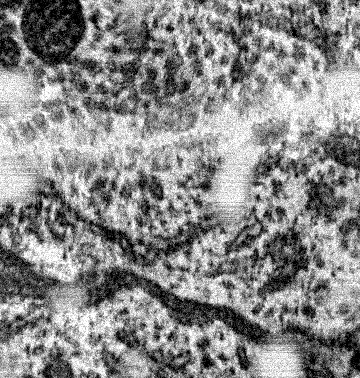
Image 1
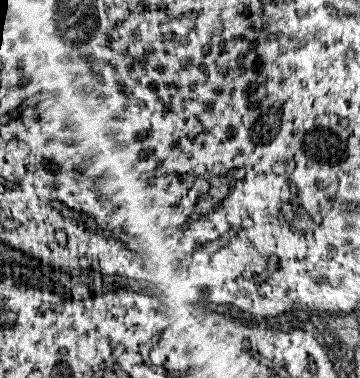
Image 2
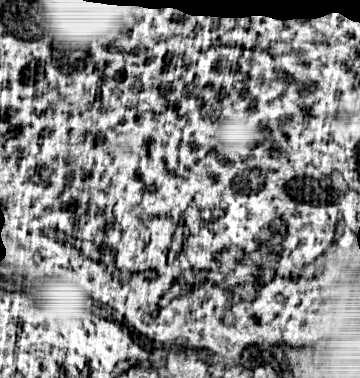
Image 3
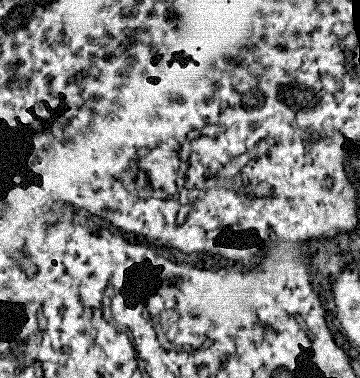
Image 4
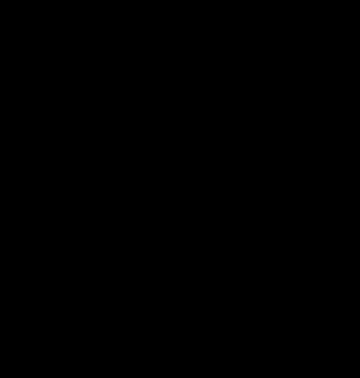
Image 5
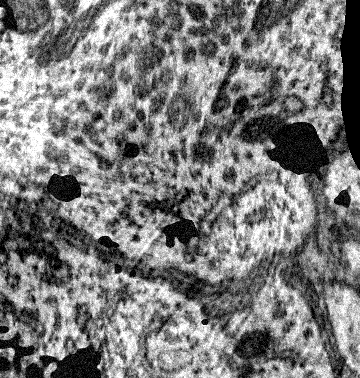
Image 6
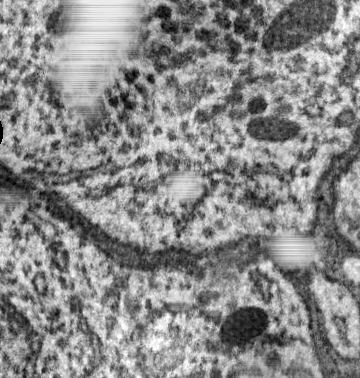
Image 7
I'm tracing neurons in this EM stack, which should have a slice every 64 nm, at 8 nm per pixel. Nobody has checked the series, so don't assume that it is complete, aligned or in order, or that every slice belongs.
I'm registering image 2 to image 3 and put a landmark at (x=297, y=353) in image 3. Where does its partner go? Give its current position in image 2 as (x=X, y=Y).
(x=329, y=303)

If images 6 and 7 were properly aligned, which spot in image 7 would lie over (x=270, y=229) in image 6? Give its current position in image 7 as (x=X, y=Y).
(x=266, y=226)

